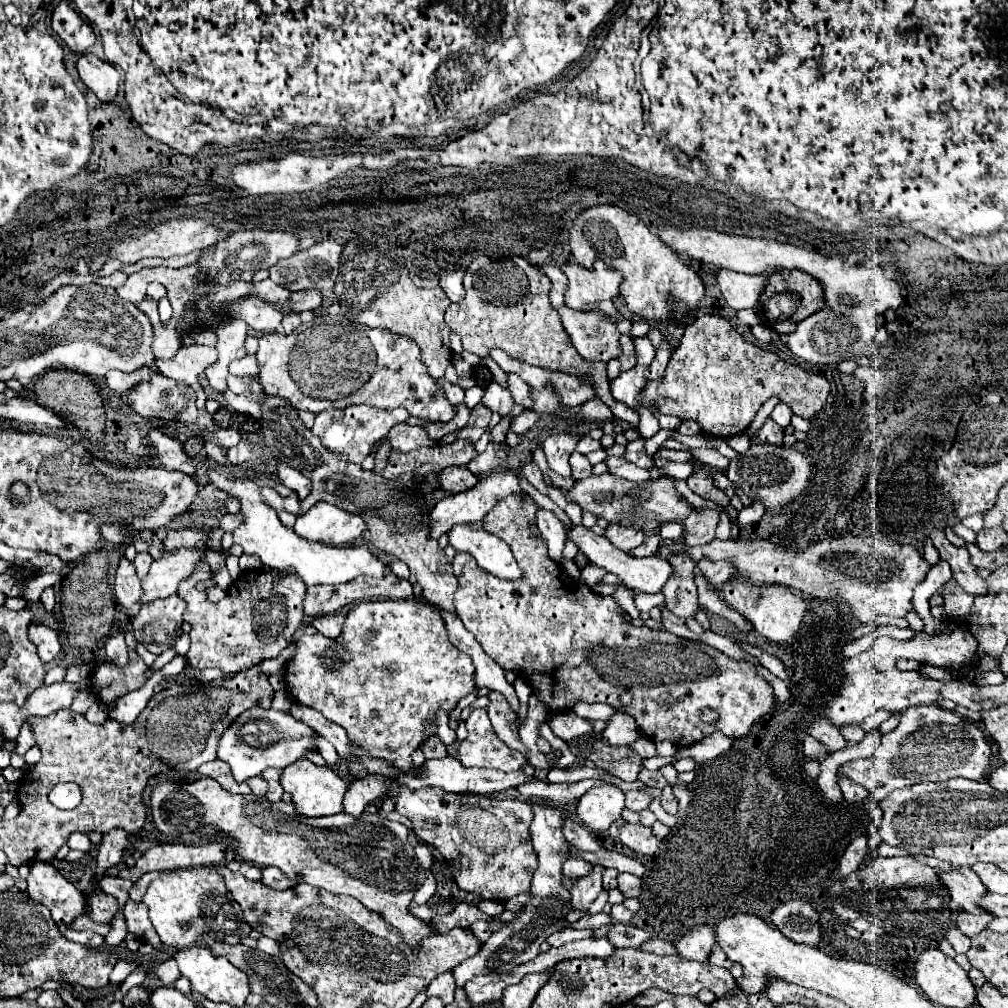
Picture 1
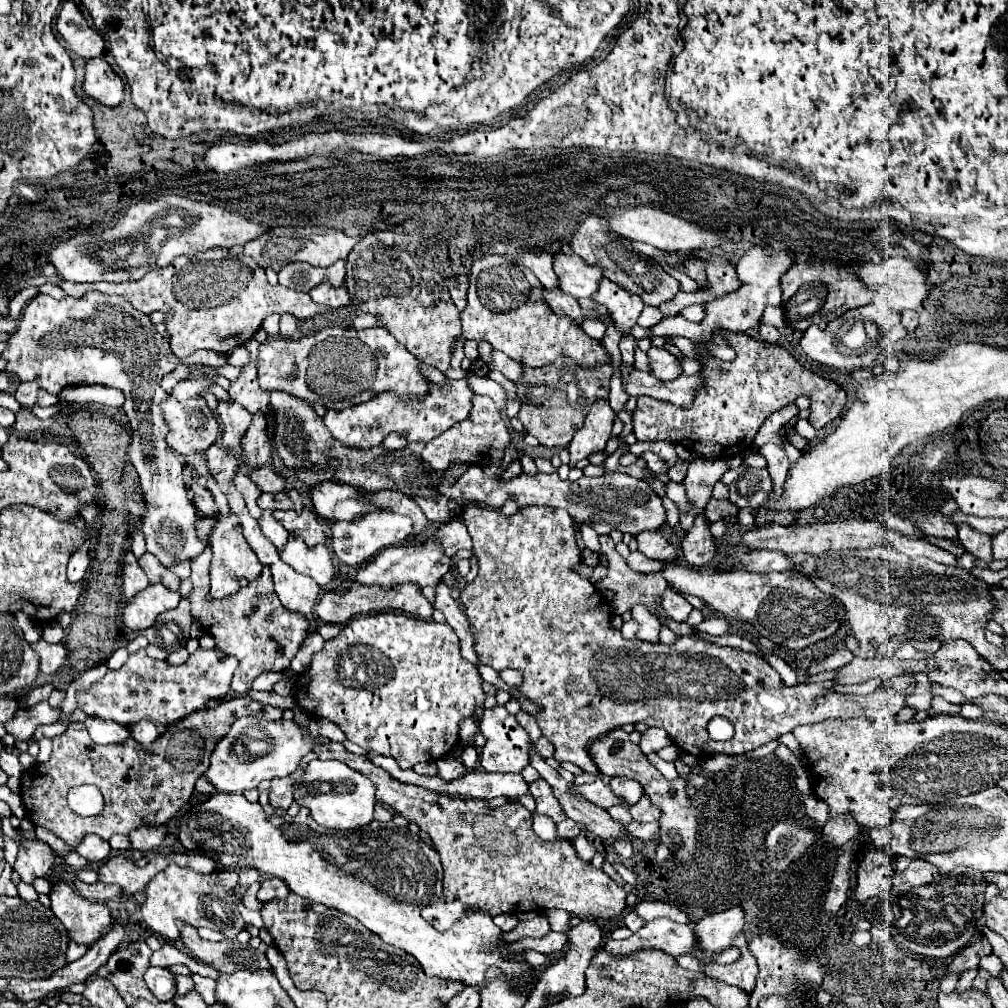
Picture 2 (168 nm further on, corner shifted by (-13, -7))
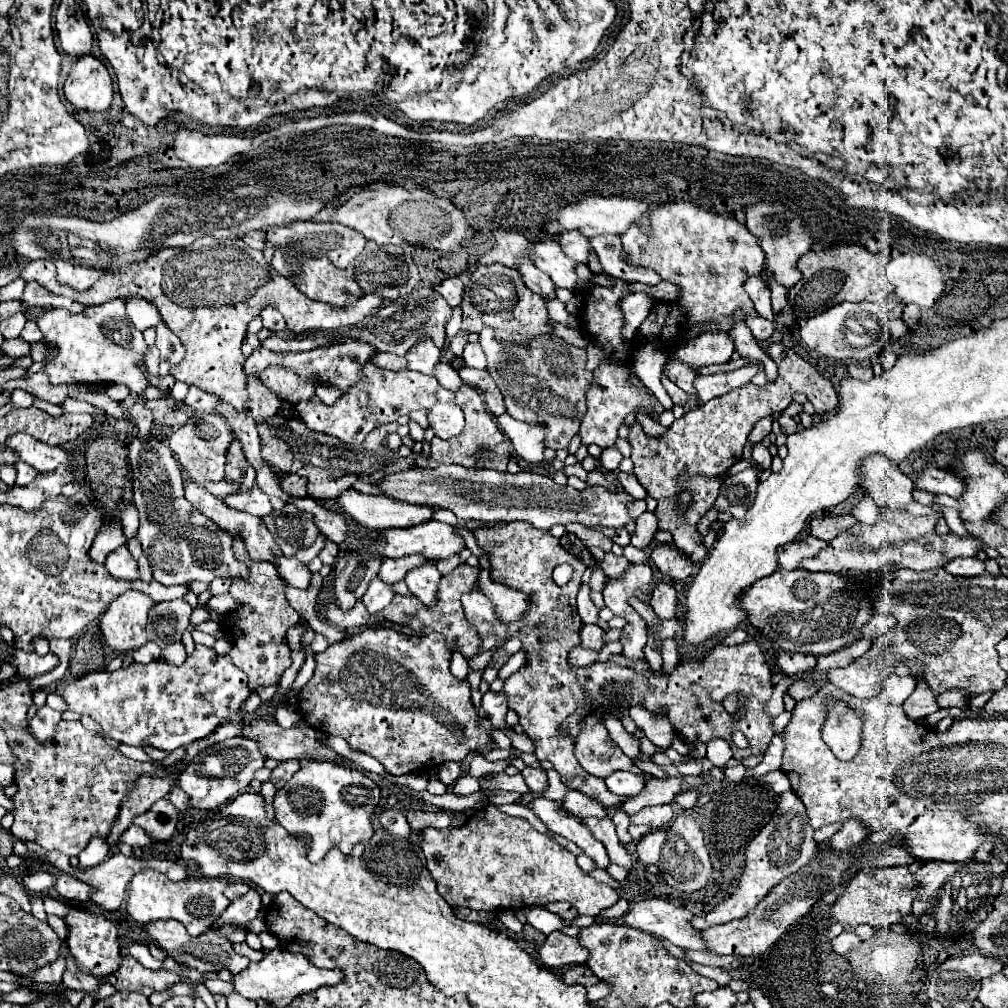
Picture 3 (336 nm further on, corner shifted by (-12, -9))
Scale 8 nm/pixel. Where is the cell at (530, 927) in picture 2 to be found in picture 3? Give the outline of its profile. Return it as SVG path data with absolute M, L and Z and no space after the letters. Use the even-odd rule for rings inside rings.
M554 930L546 936L546 940L538 946L538 954L540 960L550 968L560 968L588 960L588 950L582 948L576 938L566 936L560 930Z

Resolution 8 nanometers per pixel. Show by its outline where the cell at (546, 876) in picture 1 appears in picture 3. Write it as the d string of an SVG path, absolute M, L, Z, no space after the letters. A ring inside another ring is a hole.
M526 766L526 768L522 770L522 776L524 776L530 792L542 794L544 790L548 790L548 776L546 776L546 772L540 772L540 770L534 770L534 768Z

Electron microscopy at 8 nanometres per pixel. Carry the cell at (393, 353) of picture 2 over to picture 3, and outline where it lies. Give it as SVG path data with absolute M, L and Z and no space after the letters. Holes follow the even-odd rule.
M360 340L320 346L320 348L314 348L308 352L272 352L266 348L256 348L250 354L250 358L246 358L244 368L246 368L246 374L260 376L268 366L284 366L284 368L296 372L302 382L308 382L314 386L326 386L326 388L338 386L340 390L344 390L344 388L352 388L360 382L362 368L366 364L370 364L376 354L378 354L376 346L372 346L368 342L360 342Z

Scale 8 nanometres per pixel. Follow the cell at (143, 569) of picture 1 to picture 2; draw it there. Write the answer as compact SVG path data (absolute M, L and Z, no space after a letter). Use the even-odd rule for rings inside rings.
M145 552L145 554L139 558L139 566L143 568L143 572L147 574L147 578L149 578L151 584L163 584L163 586L167 586L169 590L179 592L179 586L181 586L179 576L175 576L171 570L167 570L163 564L159 564L153 554Z

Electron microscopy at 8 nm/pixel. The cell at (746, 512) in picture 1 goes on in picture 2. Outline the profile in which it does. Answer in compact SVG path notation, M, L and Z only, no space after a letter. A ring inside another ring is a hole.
M765 444L759 448L761 456L767 460L767 470L771 474L773 480L773 488L775 488L775 498L781 496L783 492L783 482L787 478L787 470L789 470L789 460L783 452L781 446L777 444Z

